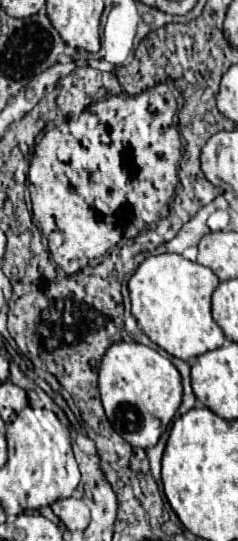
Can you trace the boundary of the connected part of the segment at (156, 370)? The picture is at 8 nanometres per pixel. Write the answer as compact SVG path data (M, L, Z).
M114 342L102 356L98 390L112 428L136 448L152 448L168 428L182 402L182 382L176 366L160 352L138 342Z

